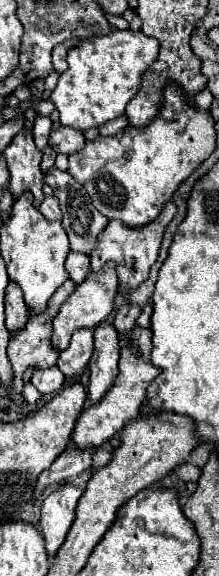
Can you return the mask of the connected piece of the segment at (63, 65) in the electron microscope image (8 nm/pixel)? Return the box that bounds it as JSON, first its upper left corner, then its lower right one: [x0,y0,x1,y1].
[53,40,79,74]

